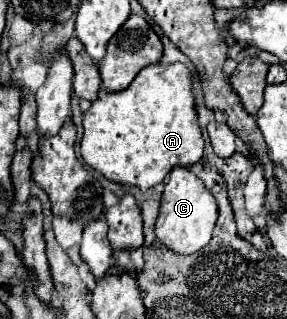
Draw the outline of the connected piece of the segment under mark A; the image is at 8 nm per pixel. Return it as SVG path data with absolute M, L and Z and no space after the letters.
M152 64L134 78L122 92L100 90L98 100L84 112L84 136L80 142L82 158L88 166L98 170L112 182L124 186L138 186L142 192L164 182L174 166L192 166L202 158L204 138L198 124L196 102L192 94L192 76L184 64Z

